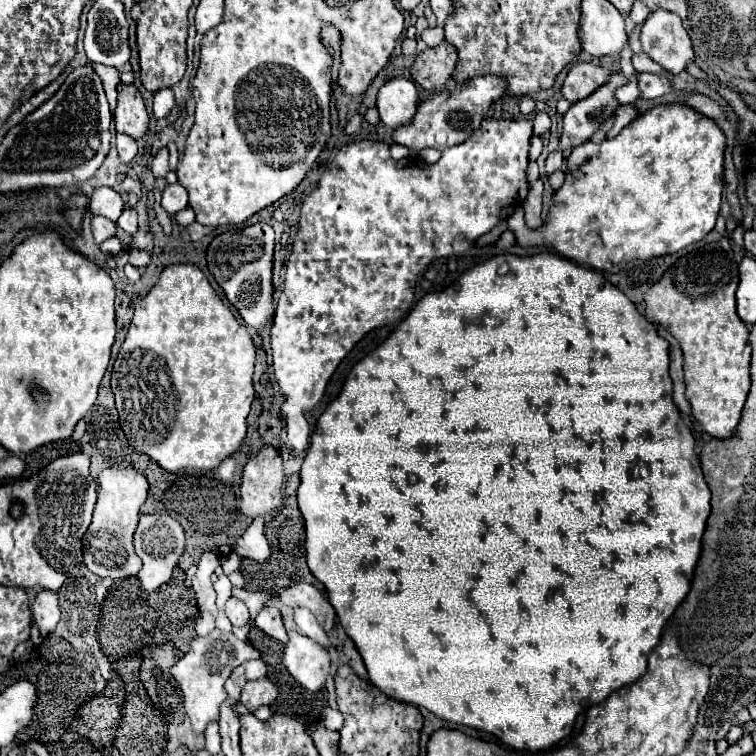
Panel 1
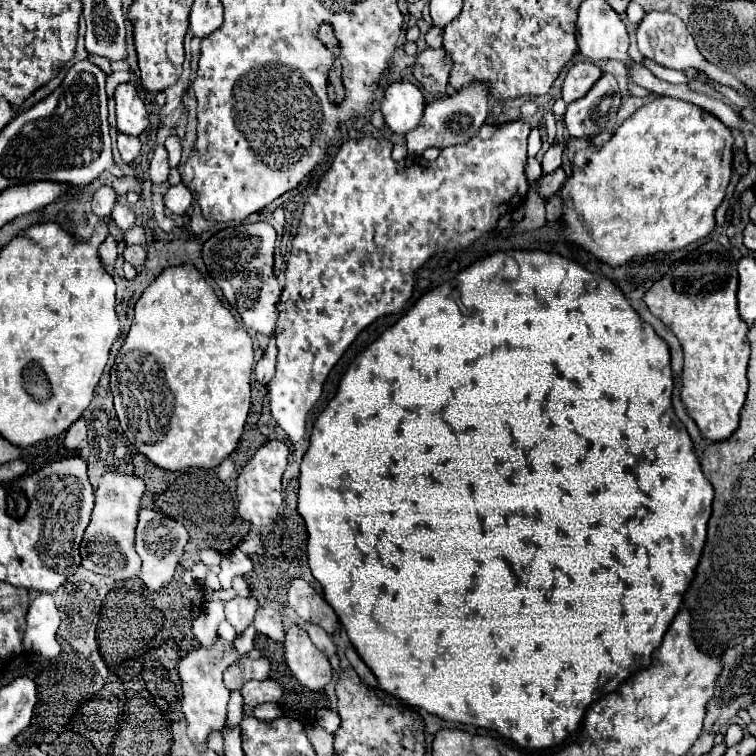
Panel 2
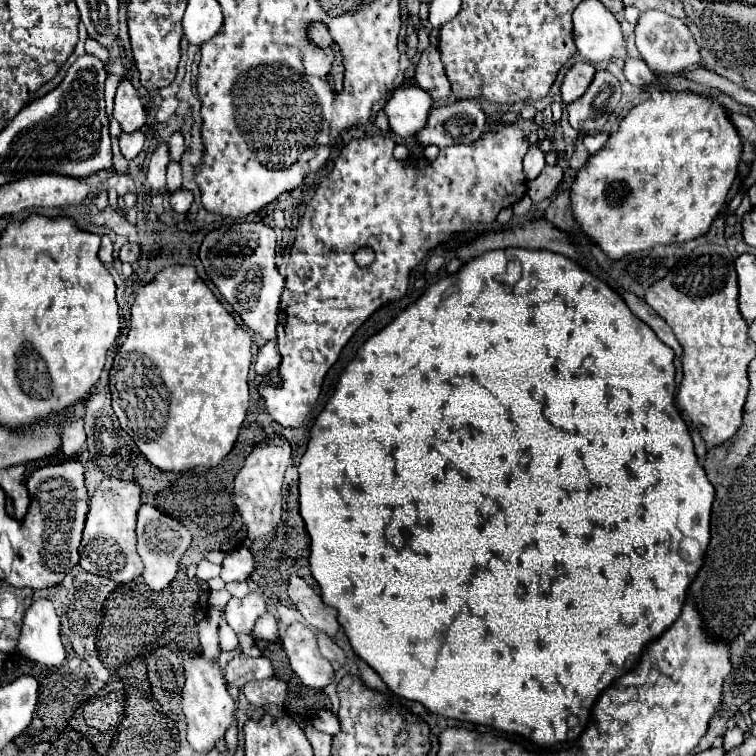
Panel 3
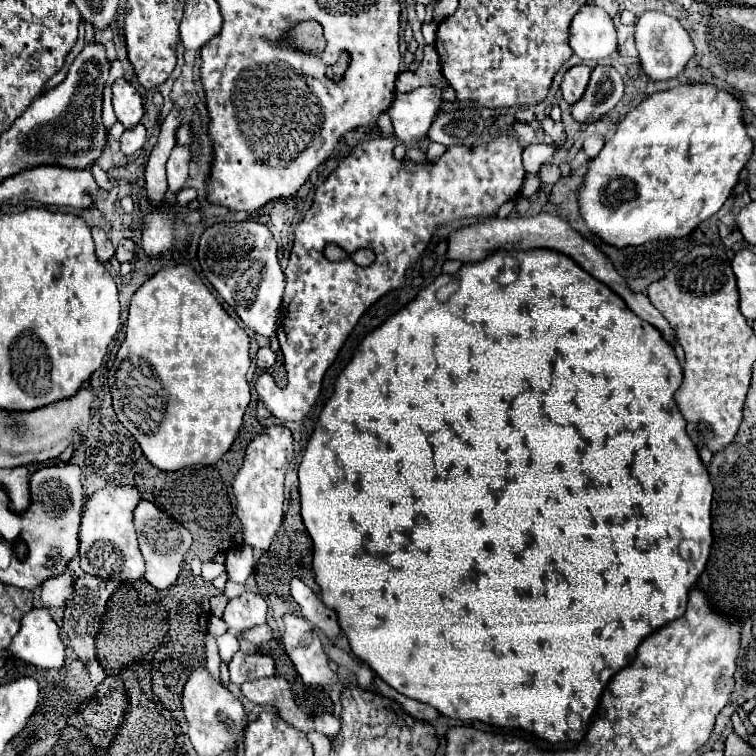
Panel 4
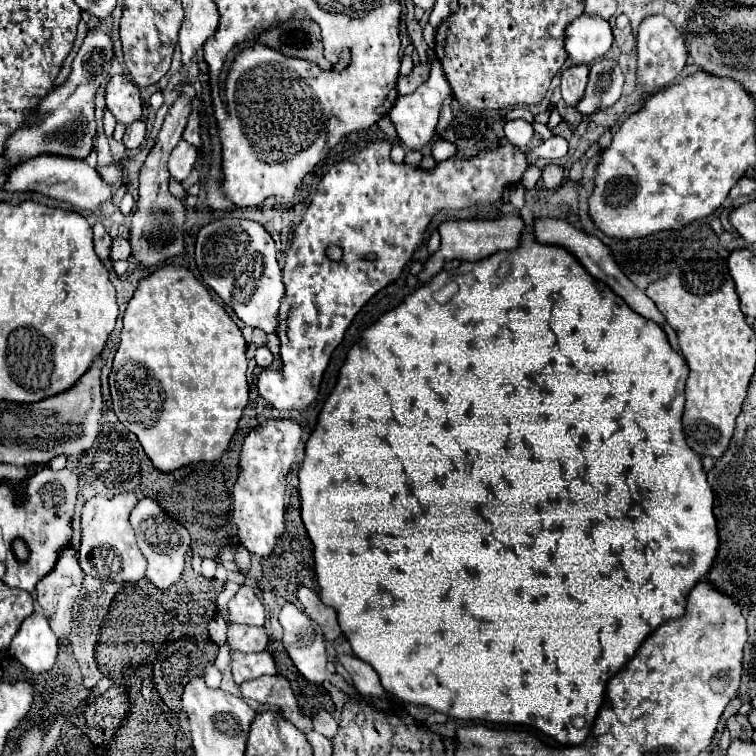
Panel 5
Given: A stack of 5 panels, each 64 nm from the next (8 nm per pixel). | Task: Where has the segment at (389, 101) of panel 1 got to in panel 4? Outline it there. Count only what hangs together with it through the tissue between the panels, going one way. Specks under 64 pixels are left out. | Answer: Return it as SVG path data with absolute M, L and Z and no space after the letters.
M422 86L408 94L396 92L388 116L392 118L394 132L402 142L410 144L428 136L428 130L440 112L442 92L440 86Z

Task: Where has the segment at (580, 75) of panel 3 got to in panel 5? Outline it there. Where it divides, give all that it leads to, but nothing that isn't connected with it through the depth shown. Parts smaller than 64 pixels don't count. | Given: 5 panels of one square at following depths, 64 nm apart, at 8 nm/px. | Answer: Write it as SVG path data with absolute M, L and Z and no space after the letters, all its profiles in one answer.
M580 64L580 66L572 66L568 70L562 72L562 98L566 104L570 106L576 106L582 96L584 96L584 90L586 90L586 84L588 84L588 66L586 64Z

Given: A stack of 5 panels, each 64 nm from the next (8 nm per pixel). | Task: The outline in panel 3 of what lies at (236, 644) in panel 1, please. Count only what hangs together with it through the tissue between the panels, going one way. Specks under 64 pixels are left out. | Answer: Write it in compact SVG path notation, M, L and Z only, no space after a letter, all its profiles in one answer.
M190 658L184 662L186 684L182 688L182 710L186 718L186 739L194 750L206 754L218 748L218 742L224 740L226 730L234 722L236 702L226 690L226 684L220 676L220 666L212 664L206 658Z

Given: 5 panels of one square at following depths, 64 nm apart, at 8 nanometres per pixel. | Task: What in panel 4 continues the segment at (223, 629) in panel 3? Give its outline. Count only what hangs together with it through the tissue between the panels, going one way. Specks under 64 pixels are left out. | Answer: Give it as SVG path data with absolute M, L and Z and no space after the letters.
M226 632L224 636L220 636L218 638L218 648L220 649L219 655L222 658L222 662L228 662L232 658L232 654L238 650L238 642L236 642L234 634Z

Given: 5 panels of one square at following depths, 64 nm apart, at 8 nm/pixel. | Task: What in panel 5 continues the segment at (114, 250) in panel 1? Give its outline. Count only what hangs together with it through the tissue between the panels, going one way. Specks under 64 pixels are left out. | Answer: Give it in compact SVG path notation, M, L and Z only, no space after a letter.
M96 224L94 226L94 248L96 248L96 254L100 256L100 260L108 258L108 254L110 254L110 242L112 242L112 238L104 230L104 226Z

